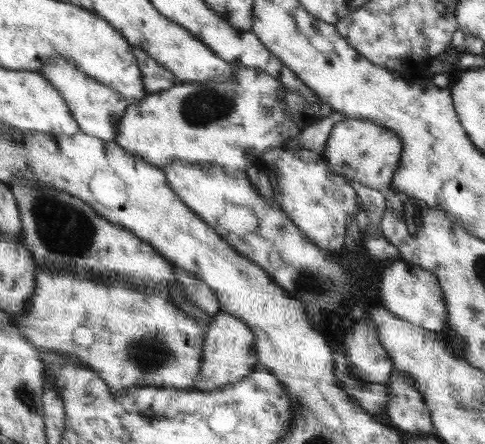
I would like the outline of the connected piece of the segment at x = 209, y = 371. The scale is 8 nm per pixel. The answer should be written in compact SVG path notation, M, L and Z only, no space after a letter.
M221 311L212 316L206 334L204 334L204 346L202 346L202 366L198 378L192 382L189 388L199 391L211 391L240 382L255 367L260 366L256 352L256 339L252 329L242 319L226 311Z

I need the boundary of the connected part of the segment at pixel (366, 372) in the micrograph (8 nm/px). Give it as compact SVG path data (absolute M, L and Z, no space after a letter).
M372 319L364 320L352 334L348 334L344 338L344 346L350 362L358 368L356 372L360 372L362 380L384 384L394 371L394 363L380 343L376 323Z

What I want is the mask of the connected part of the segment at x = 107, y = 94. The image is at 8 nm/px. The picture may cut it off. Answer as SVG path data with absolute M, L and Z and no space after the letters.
M62 58L53 59L38 73L48 78L48 81L52 82L52 85L60 90L60 94L68 102L76 122L79 123L80 131L93 137L104 139L106 142L114 142L116 140L120 122L127 112L128 105L127 100L119 91L106 86L105 83L98 82L94 78L90 78L88 74L77 70L73 63L67 62Z

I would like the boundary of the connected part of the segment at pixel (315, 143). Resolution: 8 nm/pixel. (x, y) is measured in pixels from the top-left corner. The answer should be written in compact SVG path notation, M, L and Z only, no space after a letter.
M327 103L326 106L329 110L327 116L302 130L298 138L290 138L284 146L293 150L309 149L323 156L325 144L333 126L346 118L340 112L334 110L330 104Z

